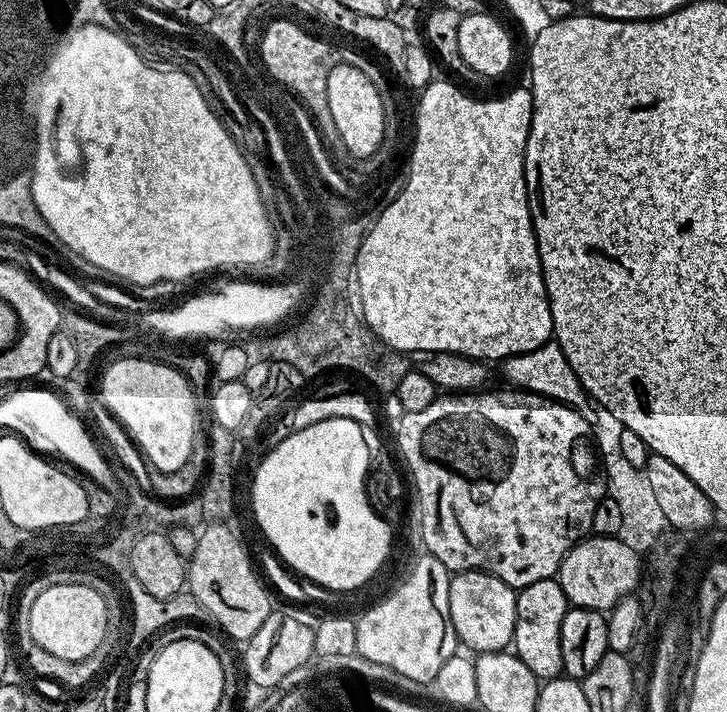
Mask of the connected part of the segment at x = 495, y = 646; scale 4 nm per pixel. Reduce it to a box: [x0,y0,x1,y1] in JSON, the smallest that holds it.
[450,572,517,653]

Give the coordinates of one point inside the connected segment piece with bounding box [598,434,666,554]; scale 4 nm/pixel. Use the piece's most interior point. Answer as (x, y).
(643, 524)

